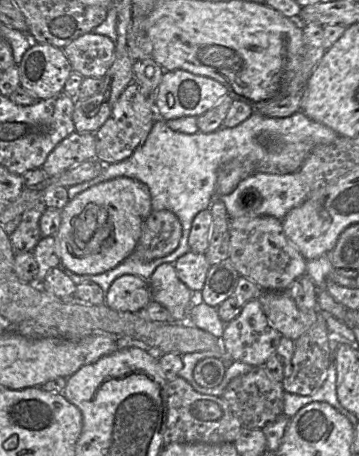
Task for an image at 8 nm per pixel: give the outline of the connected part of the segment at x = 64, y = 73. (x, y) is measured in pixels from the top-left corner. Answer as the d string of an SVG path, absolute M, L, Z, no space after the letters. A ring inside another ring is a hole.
M33 44L19 64L20 85L38 100L52 98L64 91L72 71L63 48Z

